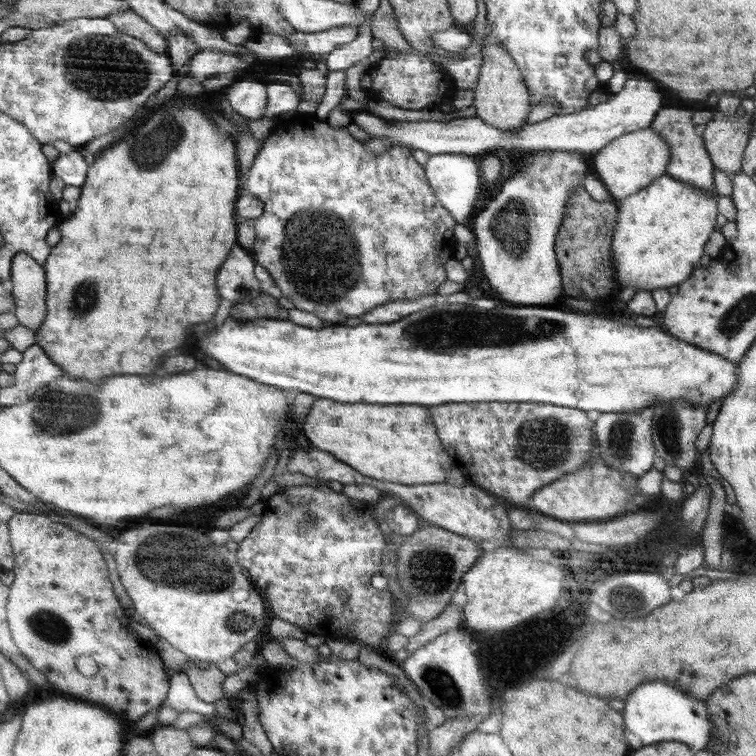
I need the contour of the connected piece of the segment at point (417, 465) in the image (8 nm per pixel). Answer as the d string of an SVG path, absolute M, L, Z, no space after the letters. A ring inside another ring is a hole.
M316 398L301 426L311 446L336 454L356 466L360 474L405 485L442 484L454 460L446 452L426 406L372 406L340 404Z

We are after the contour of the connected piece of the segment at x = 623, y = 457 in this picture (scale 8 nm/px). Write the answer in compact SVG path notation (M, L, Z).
M650 405L643 409L636 409L626 412L605 412L601 413L595 421L594 438L598 439L598 446L600 455L603 461L616 470L627 472L637 477L642 476L648 472L653 466L658 465L659 462L656 457L654 435L651 430L654 428L655 407Z

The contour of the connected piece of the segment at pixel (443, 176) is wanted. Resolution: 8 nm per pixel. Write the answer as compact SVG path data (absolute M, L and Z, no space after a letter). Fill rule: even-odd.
M434 154L430 155L426 162L427 178L439 198L440 204L456 218L460 224L463 224L474 210L474 204L478 200L478 194L484 189L479 169L479 159L475 155L465 154Z

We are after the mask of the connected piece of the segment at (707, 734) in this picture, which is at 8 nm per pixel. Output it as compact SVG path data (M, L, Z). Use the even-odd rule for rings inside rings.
M652 680L644 686L632 690L628 698L624 700L624 722L628 722L628 730L638 736L642 744L654 745L660 742L683 742L697 751L709 746L712 741L713 724L708 716L708 707L700 698L694 698L680 690L678 686L664 682L664 680Z

